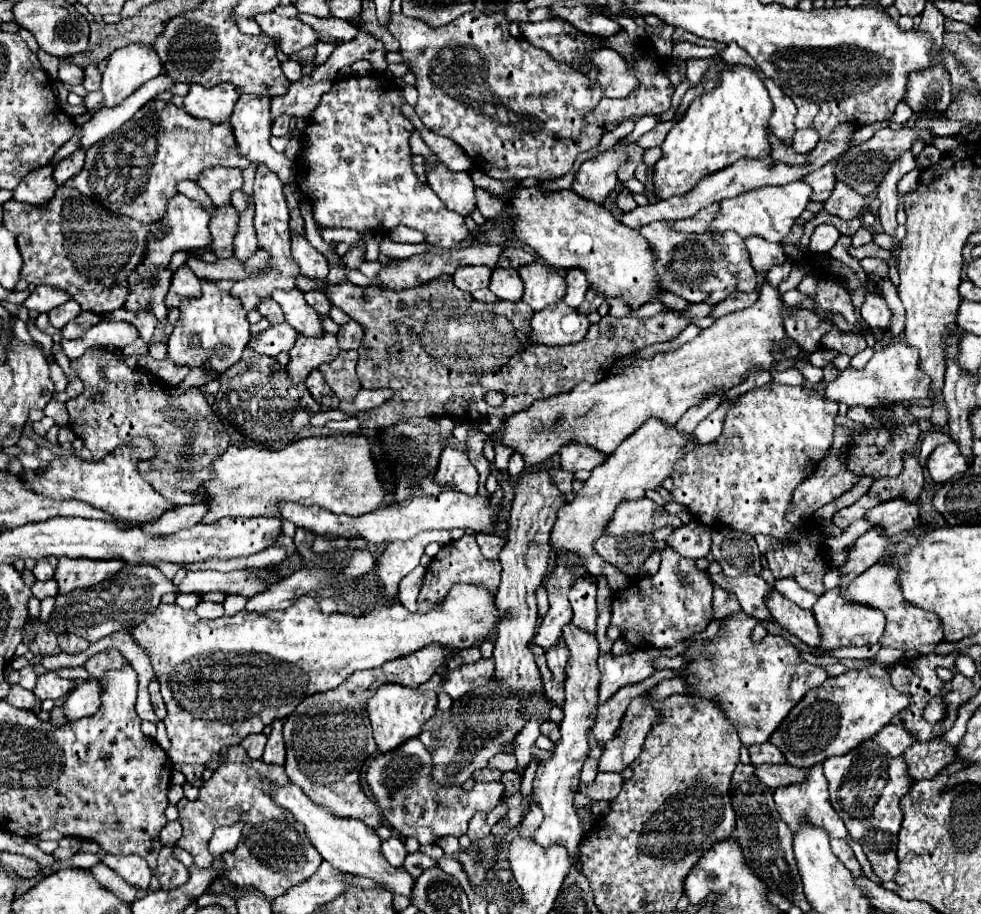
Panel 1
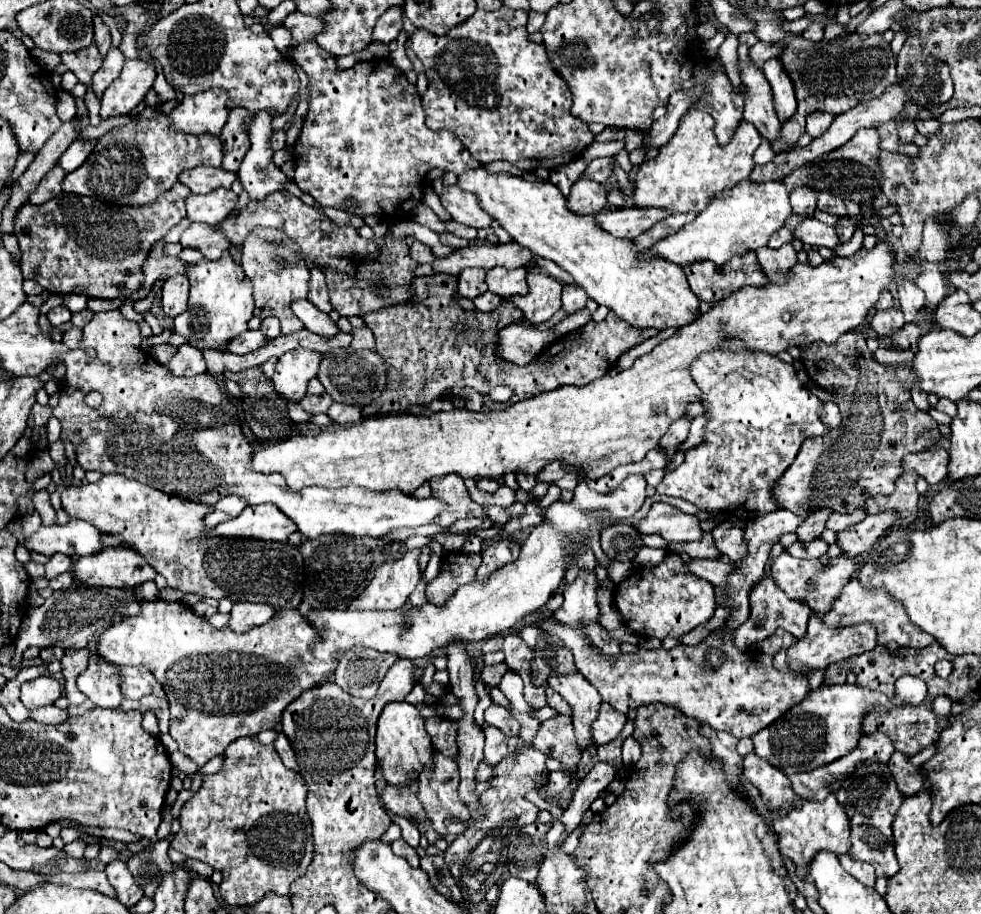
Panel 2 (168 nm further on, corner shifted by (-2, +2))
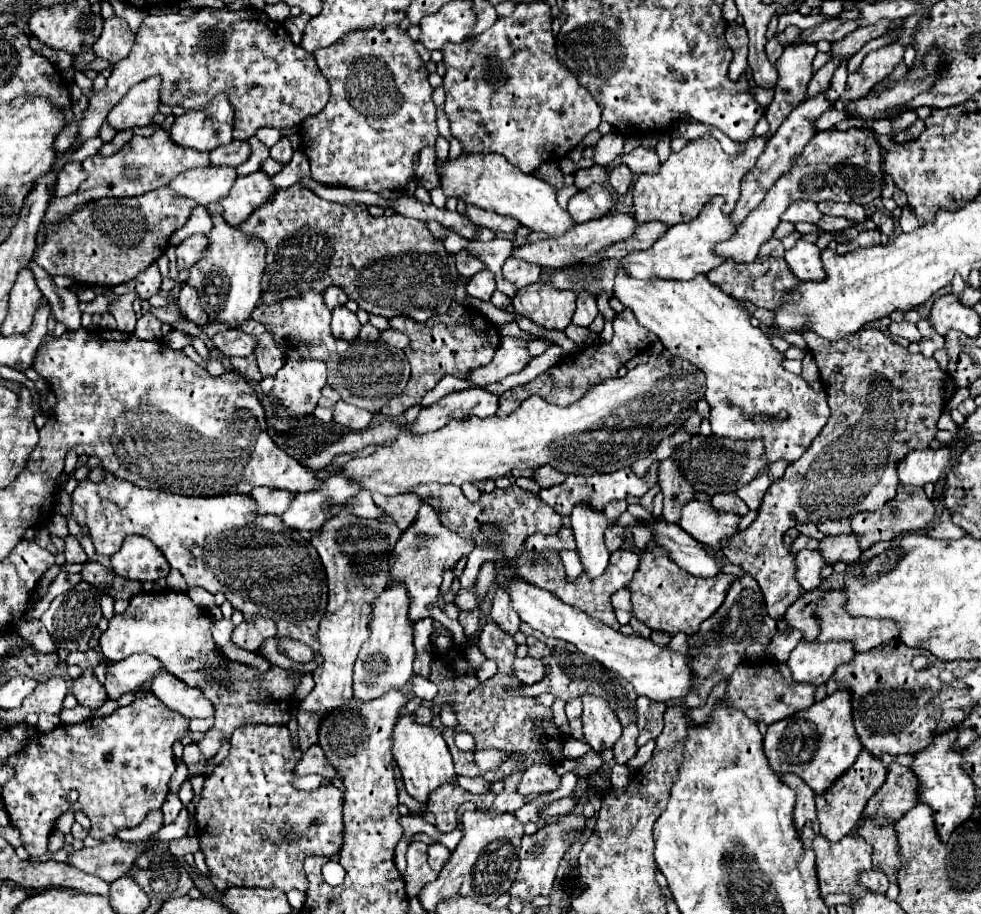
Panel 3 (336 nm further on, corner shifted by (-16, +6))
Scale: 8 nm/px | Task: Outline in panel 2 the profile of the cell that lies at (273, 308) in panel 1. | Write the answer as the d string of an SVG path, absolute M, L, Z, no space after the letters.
M266 317L266 319L262 319L260 331L262 331L262 335L264 335L264 337L270 337L270 339L278 337L278 335L280 335L280 325L278 325L278 319L276 319L276 317Z

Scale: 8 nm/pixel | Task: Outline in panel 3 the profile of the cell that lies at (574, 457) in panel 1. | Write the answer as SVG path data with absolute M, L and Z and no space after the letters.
M544 465L544 467L540 467L536 471L534 479L538 481L538 485L542 489L548 489L548 487L554 487L554 485L562 485L566 481L566 475L560 473L560 471L556 471L552 465Z

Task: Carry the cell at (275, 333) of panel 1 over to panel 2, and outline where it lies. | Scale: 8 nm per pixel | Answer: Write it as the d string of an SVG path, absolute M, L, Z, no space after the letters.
M246 331L246 333L240 333L238 337L234 337L234 341L230 341L230 353L236 353L236 355L246 355L254 349L260 349L264 347L268 341L262 337L260 331Z

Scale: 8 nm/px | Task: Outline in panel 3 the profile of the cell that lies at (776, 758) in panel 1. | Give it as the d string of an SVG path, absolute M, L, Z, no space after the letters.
M780 775L780 779L796 791L796 807L794 807L794 823L798 829L802 829L808 821L814 825L814 831L818 831L816 827L816 805L814 805L814 793L812 789L796 775Z

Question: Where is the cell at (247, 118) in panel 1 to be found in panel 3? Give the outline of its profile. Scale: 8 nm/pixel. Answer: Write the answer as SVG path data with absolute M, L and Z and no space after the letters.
M234 139L228 145L222 145L220 149L214 149L210 153L210 165L226 165L226 167L238 167L250 157L250 145L248 141Z

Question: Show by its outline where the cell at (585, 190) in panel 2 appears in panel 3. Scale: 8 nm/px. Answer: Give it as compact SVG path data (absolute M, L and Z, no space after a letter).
M594 183L588 189L578 191L570 201L568 201L568 209L574 221L584 223L596 217L604 217L604 213L608 213L614 207L614 195L608 187Z

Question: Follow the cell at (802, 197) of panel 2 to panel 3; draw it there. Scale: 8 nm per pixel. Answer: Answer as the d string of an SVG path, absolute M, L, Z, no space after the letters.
M794 201L782 215L782 221L790 221L790 223L798 223L798 221L806 221L806 223L816 223L822 217L818 203L816 201Z

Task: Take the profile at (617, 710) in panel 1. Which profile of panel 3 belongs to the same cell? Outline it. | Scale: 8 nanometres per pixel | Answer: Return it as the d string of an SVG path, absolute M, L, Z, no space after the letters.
M634 723L626 725L622 729L622 737L614 743L614 759L618 763L626 763L636 755L636 737L638 737L638 727Z

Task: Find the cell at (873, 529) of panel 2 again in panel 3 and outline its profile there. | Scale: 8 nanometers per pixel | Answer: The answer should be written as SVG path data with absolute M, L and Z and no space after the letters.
M850 533L850 535L832 535L832 537L824 537L820 541L820 553L824 557L826 563L836 563L836 561L844 561L844 563L856 563L862 549L858 545L858 535Z

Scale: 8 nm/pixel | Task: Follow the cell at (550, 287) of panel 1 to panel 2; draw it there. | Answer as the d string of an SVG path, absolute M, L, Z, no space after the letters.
M528 273L528 295L510 297L516 309L524 313L530 323L544 323L560 309L562 283L544 273Z

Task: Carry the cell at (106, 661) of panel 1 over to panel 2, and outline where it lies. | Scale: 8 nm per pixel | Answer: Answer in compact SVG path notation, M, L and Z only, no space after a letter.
M122 667L122 693L126 699L142 699L144 695L166 699L162 685L146 667Z

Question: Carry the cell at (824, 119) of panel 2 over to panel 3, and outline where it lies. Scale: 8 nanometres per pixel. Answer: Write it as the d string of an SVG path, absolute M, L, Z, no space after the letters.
M920 11L916 15L910 15L902 27L904 27L904 33L898 37L896 43L888 45L888 47L882 47L878 51L872 51L864 57L862 65L860 65L860 71L858 73L852 73L848 75L848 85L844 89L844 93L836 99L834 103L834 109L838 111L844 111L846 109L846 103L850 101L856 101L856 99L862 99L864 93L870 93L870 89L882 81L886 75L892 73L892 69L902 61L902 55L904 55L904 45L910 43L912 39L912 29L916 27L916 23L920 21L920 17L924 15L926 11Z

